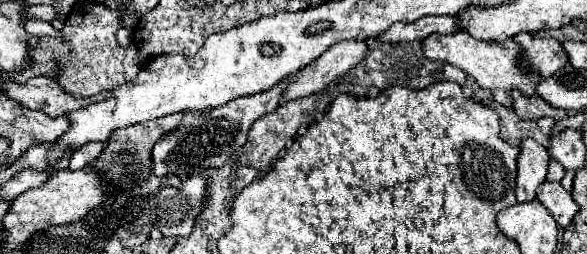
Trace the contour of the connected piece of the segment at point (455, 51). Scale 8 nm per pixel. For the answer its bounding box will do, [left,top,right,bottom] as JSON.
[423,31,541,109]

